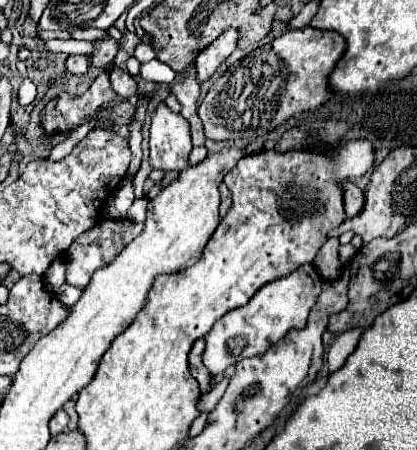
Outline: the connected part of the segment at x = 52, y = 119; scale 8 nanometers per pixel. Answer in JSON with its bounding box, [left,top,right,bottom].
[41,72,119,136]

